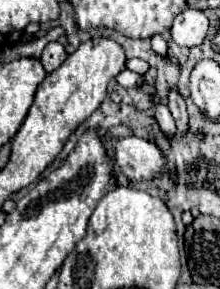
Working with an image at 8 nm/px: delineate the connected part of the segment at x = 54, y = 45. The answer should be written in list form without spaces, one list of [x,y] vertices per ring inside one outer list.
[[[49,42],[43,50],[43,56],[41,56],[41,64],[45,68],[45,72],[53,72],[57,70],[67,58],[67,52],[63,48],[61,42]]]

